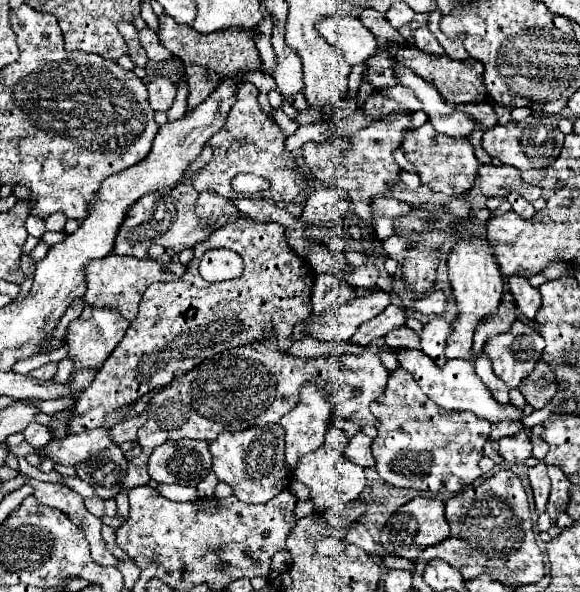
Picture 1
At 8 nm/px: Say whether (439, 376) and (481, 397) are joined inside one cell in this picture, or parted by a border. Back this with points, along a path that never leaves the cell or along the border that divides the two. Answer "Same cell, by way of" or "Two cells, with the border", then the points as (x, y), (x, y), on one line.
Same cell, by way of (458, 384)

